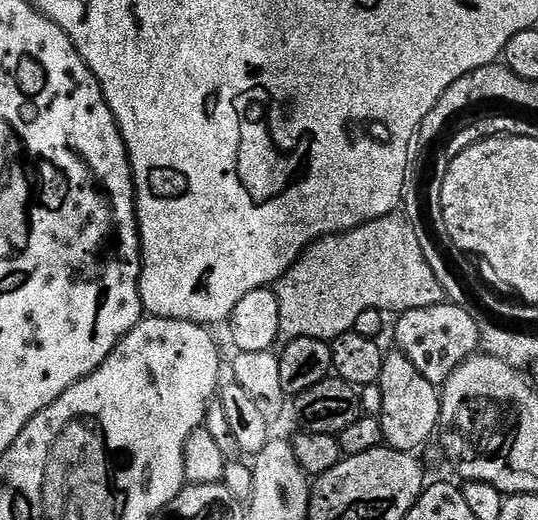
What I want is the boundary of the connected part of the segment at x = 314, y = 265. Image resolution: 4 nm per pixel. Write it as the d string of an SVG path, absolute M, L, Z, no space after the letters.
M400 216L379 217L348 233L322 237L300 254L290 271L286 271L286 275L274 286L278 311L282 315L280 335L285 342L309 337L331 343L343 333L355 330L362 311L379 309L399 315L418 307L445 304L442 283L438 283L434 271L430 271L430 263L426 263L426 255L422 255L422 246L418 244L418 235L414 235L412 221Z

